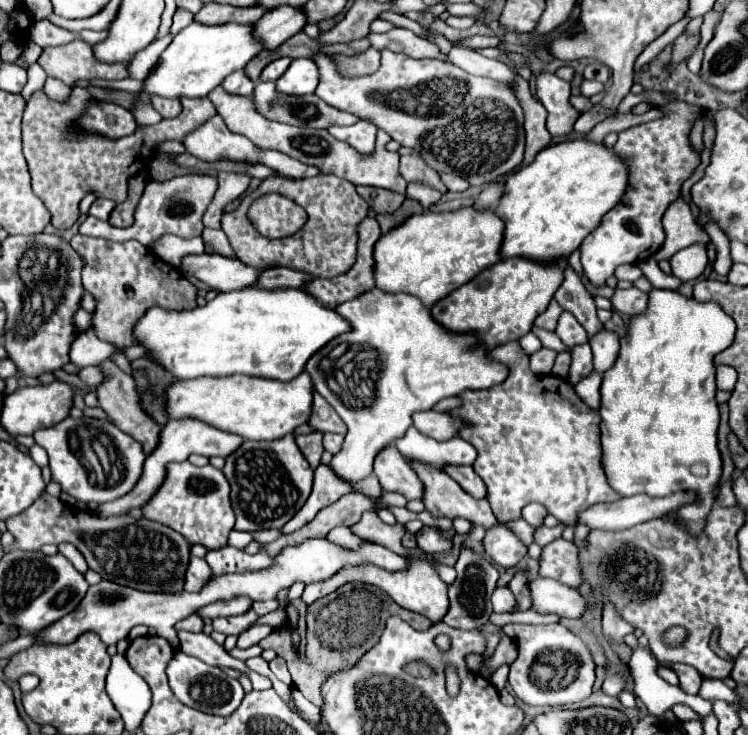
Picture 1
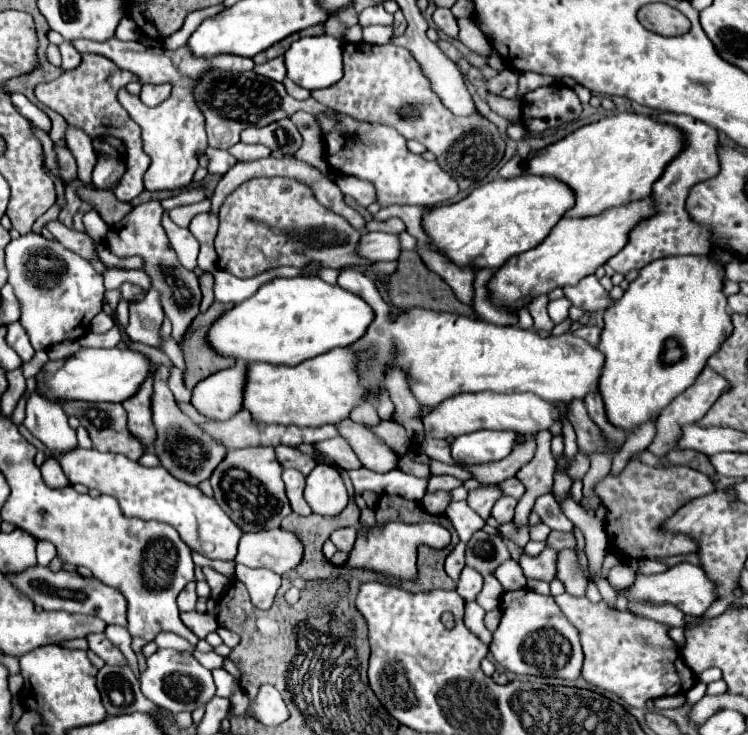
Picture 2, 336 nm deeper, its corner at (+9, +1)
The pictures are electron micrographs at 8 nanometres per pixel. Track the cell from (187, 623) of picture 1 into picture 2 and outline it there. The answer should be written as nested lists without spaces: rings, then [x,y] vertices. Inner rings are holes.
[[[184,612],[180,614],[182,622],[198,636],[198,638],[206,638],[210,632],[214,632],[218,628],[216,624],[216,618],[208,612],[200,614],[200,612]]]

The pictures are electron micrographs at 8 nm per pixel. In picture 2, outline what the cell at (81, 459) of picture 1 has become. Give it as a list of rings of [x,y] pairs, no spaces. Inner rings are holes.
[[[32,392],[28,398],[24,426],[52,452],[78,448],[76,432],[68,426],[68,416],[62,406],[48,400],[40,392]]]

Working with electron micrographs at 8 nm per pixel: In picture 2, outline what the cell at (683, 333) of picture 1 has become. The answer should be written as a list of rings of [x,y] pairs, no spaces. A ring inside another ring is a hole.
[[[668,256],[640,270],[628,290],[604,312],[604,330],[598,350],[606,356],[600,376],[600,394],[608,420],[626,432],[658,416],[706,366],[706,360],[732,332],[724,288],[724,266],[710,256]]]

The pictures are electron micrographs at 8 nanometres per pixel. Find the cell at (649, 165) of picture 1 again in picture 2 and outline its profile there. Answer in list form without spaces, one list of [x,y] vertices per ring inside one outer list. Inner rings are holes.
[[[660,114],[662,122],[680,126],[680,130],[686,134],[686,148],[676,156],[660,180],[654,184],[652,196],[658,206],[658,214],[642,222],[638,228],[630,232],[628,244],[616,254],[616,258],[610,258],[608,264],[620,272],[626,274],[630,270],[642,270],[646,264],[664,258],[664,256],[680,256],[680,254],[708,254],[710,252],[710,236],[712,232],[694,222],[686,212],[686,198],[690,194],[690,188],[702,180],[708,180],[720,172],[720,160],[718,160],[718,132],[700,122],[692,116],[680,116],[680,114]]]

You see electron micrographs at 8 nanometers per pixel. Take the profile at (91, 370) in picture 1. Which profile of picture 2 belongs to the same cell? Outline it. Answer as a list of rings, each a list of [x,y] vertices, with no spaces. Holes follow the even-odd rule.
[[[152,376],[148,378],[148,384],[140,388],[132,400],[122,402],[128,412],[128,432],[144,444],[148,450],[152,446],[152,440],[156,438],[156,430],[152,428],[152,416],[150,416],[150,396],[152,396]]]

